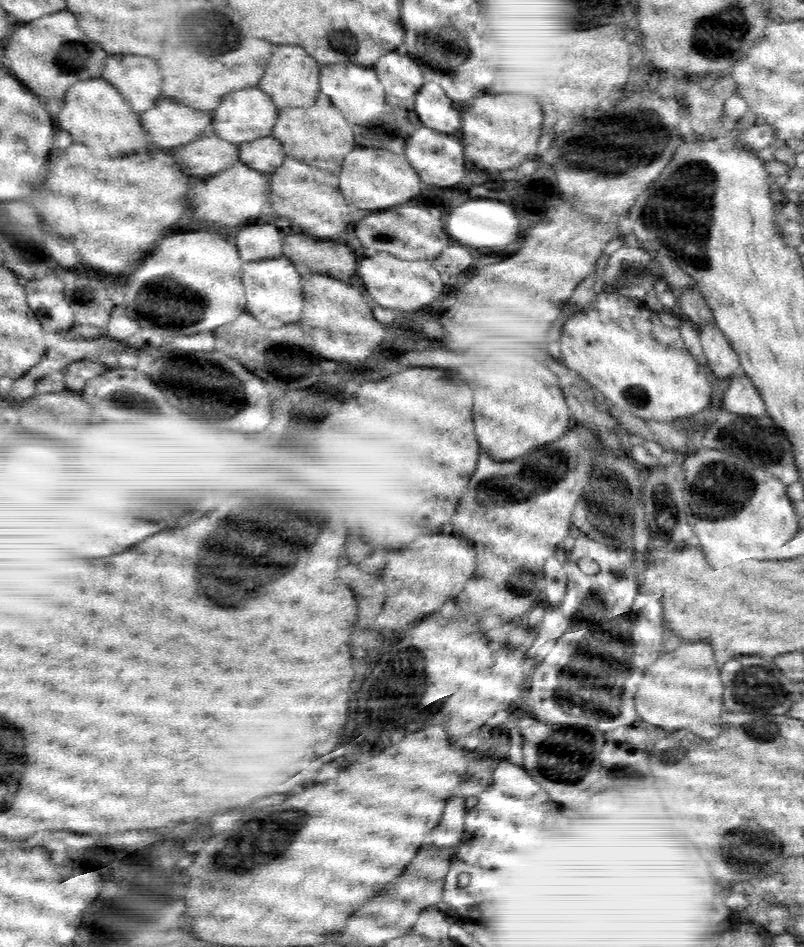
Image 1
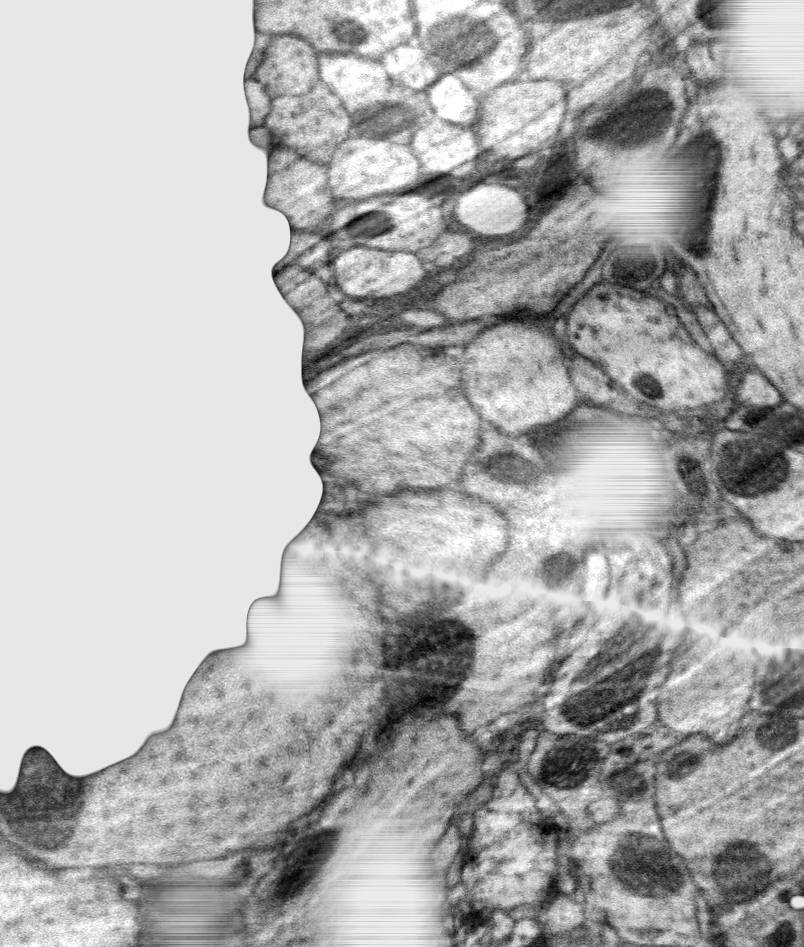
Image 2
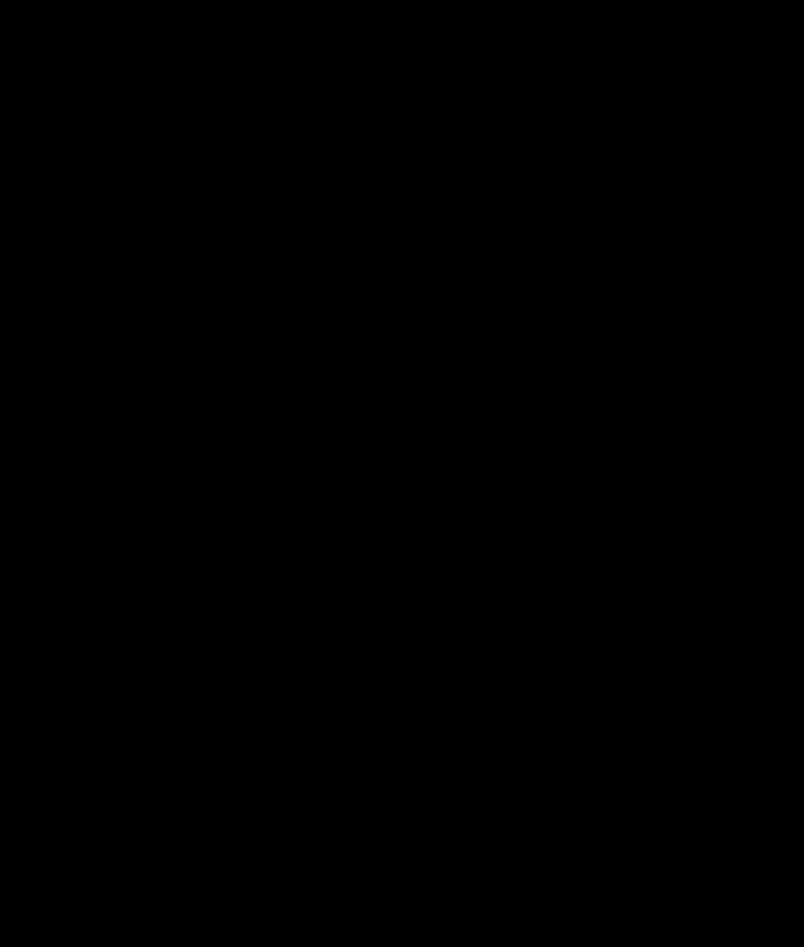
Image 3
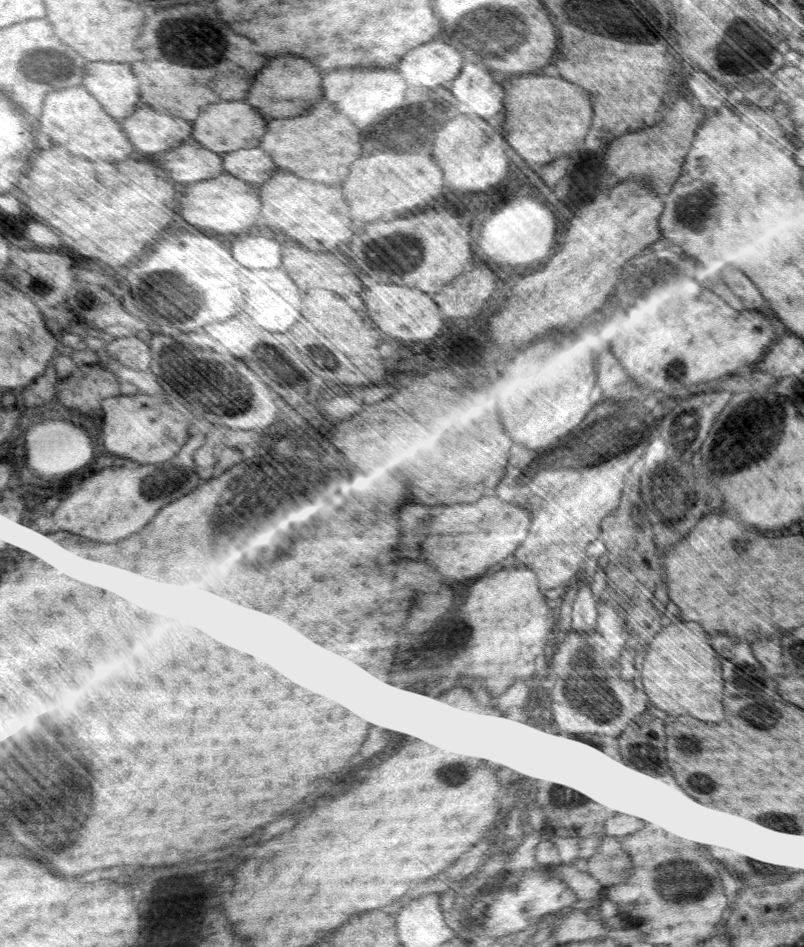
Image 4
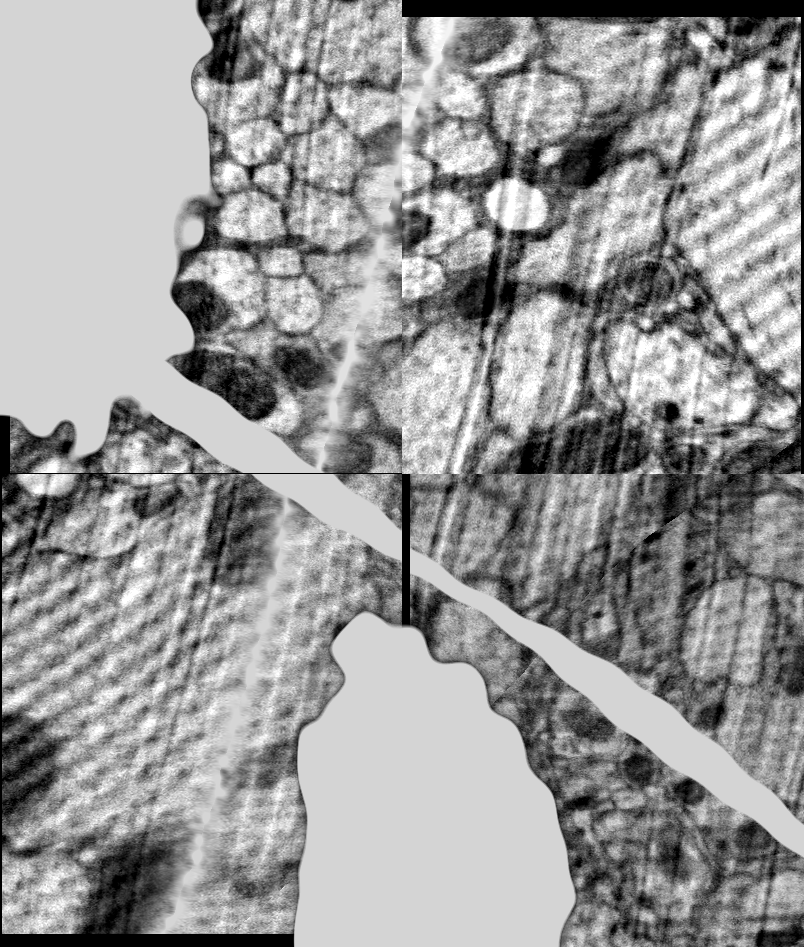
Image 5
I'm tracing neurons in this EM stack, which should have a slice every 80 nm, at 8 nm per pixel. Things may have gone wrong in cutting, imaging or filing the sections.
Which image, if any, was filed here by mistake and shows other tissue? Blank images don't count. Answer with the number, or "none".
none

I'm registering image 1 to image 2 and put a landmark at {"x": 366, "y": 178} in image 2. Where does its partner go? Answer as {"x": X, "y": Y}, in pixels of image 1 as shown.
{"x": 377, "y": 190}

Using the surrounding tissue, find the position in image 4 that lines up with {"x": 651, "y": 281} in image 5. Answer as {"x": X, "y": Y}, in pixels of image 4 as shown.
{"x": 655, "y": 276}

